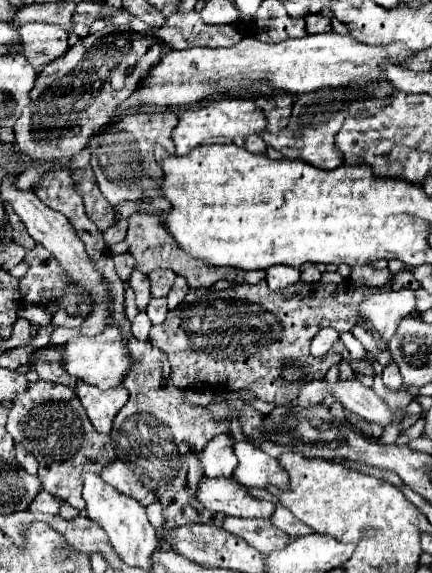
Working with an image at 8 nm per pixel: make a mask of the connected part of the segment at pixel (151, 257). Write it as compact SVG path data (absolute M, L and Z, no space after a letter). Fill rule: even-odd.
M134 215L128 219L130 227L126 233L126 245L130 247L132 257L136 259L136 269L140 269L142 273L152 273L154 269L160 267L172 267L172 271L176 275L182 275L188 279L192 289L208 289L212 287L216 281L226 279L226 281L236 281L236 283L256 283L260 279L264 279L266 271L242 271L242 269L230 269L230 267L212 267L200 259L194 259L192 255L186 255L180 245L172 239L172 235L166 231L166 221L162 221L162 217L156 215Z

